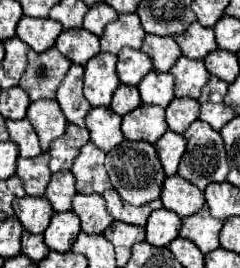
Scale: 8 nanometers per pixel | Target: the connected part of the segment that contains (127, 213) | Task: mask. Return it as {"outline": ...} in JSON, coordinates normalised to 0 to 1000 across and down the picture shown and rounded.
{"outline":[[[450,709],[433,724],[433,746],[442,746],[442,784],[458,791],[458,806],[475,821],[500,821],[500,828],[525,828],[525,836],[567,836],[567,843],[600,843],[625,791],[675,776],[667,746],[625,754],[608,769],[550,769],[533,754],[508,754],[492,716],[475,716],[475,709]]]}

